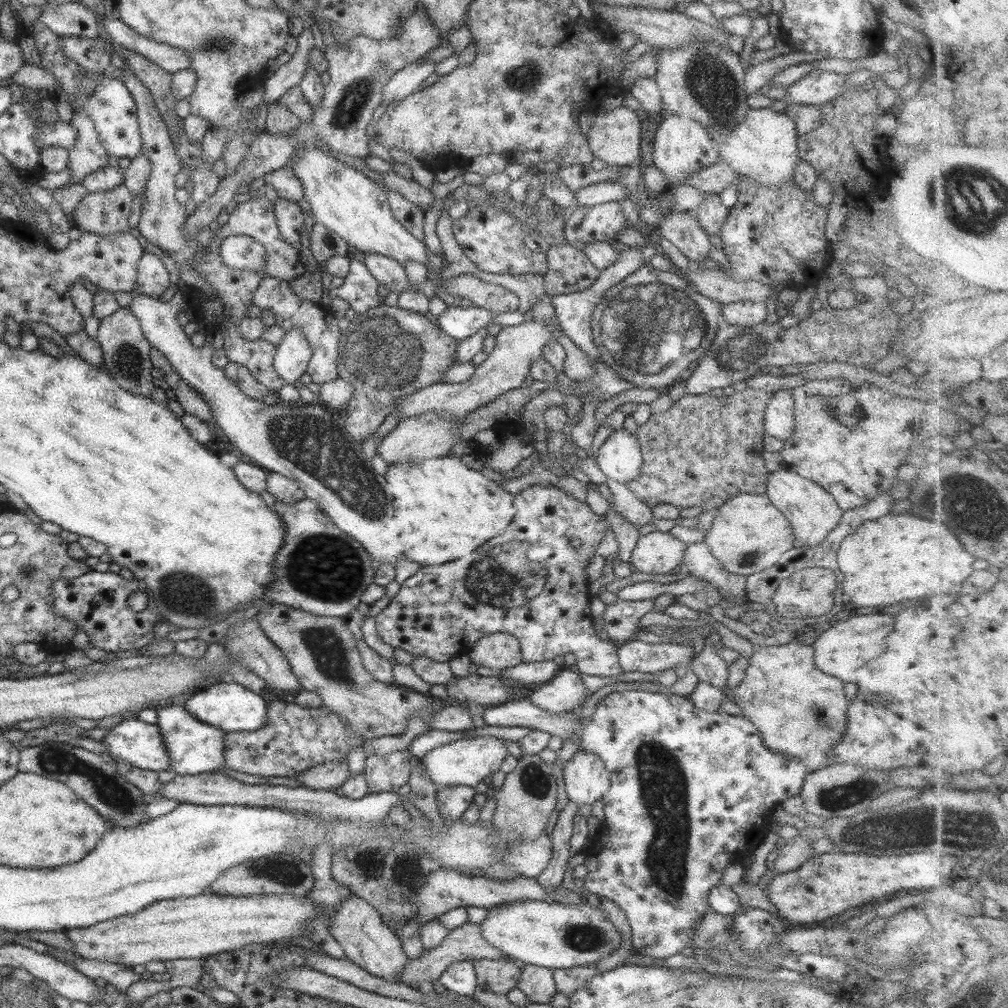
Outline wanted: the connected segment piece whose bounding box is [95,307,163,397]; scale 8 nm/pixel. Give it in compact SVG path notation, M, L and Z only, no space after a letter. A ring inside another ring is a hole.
M120 307L114 314L107 316L100 320L100 327L98 336L95 338L103 350L103 364L108 369L107 374L116 379L117 383L128 392L132 394L147 396L152 394L155 388L163 386L152 378L153 364L151 363L151 344L149 340L144 337L142 328L140 327L139 320L132 314L129 308Z

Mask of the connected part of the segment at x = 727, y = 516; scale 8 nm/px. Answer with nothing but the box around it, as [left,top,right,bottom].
[705,494,795,577]

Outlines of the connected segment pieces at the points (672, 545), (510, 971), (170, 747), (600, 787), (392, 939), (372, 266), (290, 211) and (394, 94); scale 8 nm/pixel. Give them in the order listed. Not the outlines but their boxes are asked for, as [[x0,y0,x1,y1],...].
[[630,532,687,575],[473,959,521,996],[157,704,225,775],[563,751,611,806],[329,895,409,980],[363,251,409,294],[276,198,304,253],[382,62,437,104]]

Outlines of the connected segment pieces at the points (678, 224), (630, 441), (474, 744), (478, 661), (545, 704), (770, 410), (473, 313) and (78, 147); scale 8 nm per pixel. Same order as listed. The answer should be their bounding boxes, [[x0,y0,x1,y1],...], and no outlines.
[[658,213,712,262],[593,428,643,485],[422,736,506,789],[468,633,522,671],[528,668,589,714],[765,390,794,440],[438,307,532,342],[68,115,109,184]]

